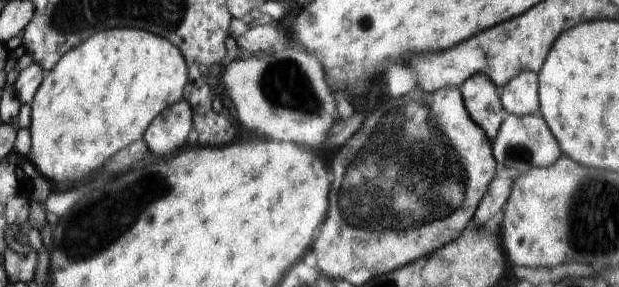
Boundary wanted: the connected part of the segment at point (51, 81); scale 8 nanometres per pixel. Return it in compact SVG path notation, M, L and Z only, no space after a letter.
M117 28L117 30L103 30L101 34L95 34L93 38L89 38L89 42L83 41L78 47L65 52L50 71L44 72L44 80L41 83L40 89L36 92L35 100L30 104L31 125L28 129L31 134L32 147L28 159L47 180L57 182L57 174L59 174L59 180L63 180L63 182L65 180L67 182L81 182L91 172L99 170L116 152L119 152L122 148L129 146L136 140L143 139L148 126L152 124L156 116L162 110L183 99L187 81L188 68L185 57L181 50L170 40L141 29Z

